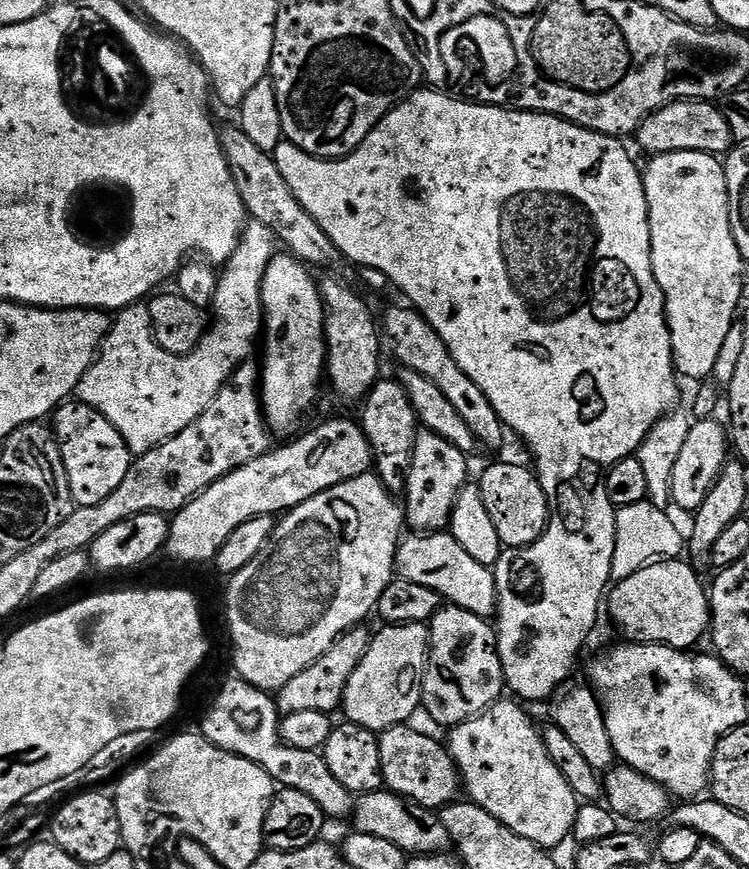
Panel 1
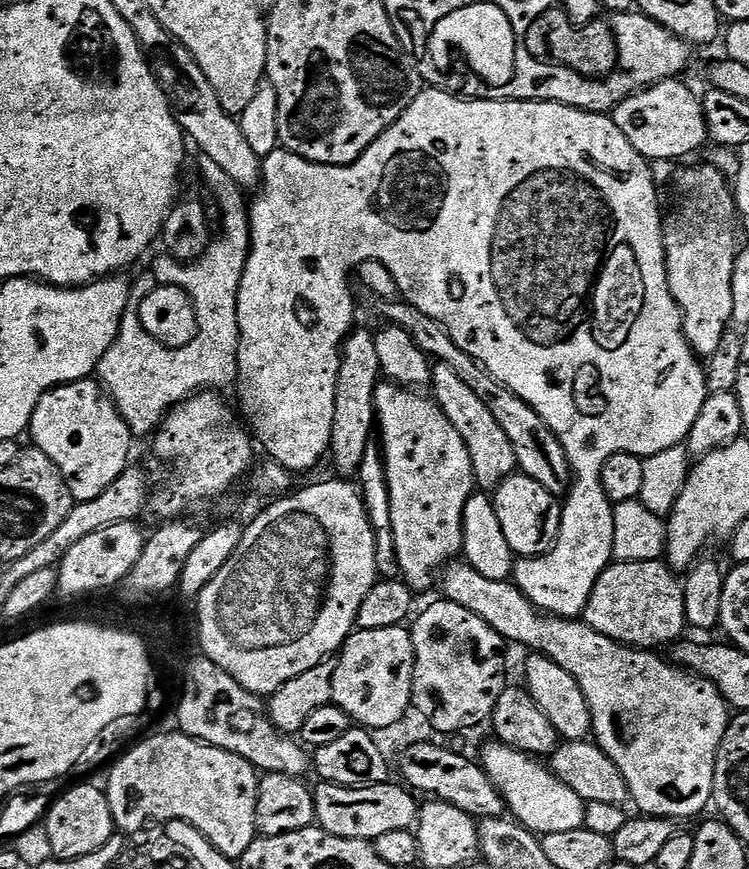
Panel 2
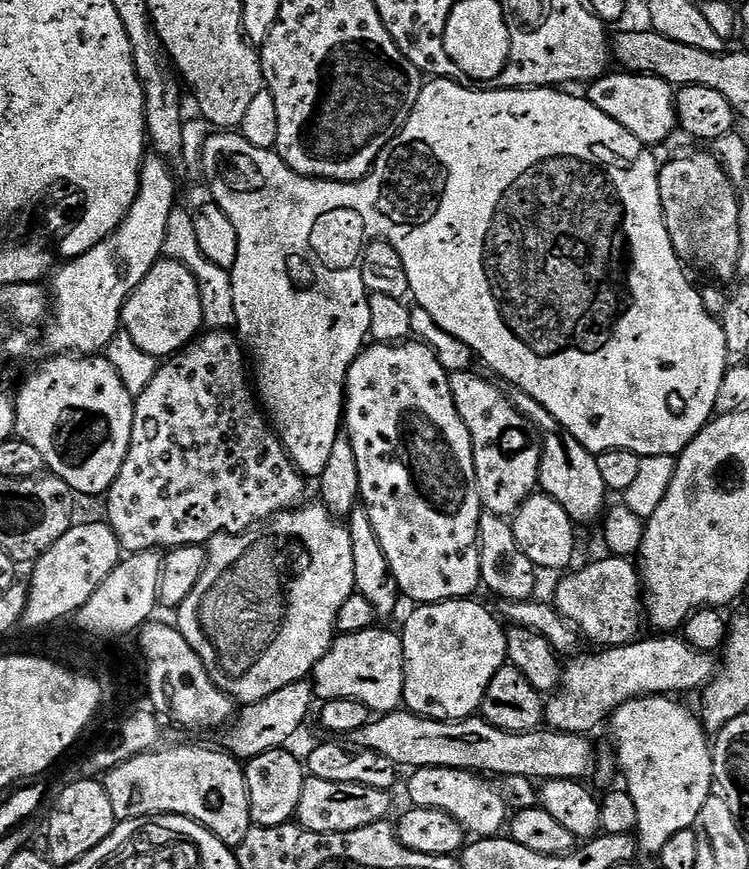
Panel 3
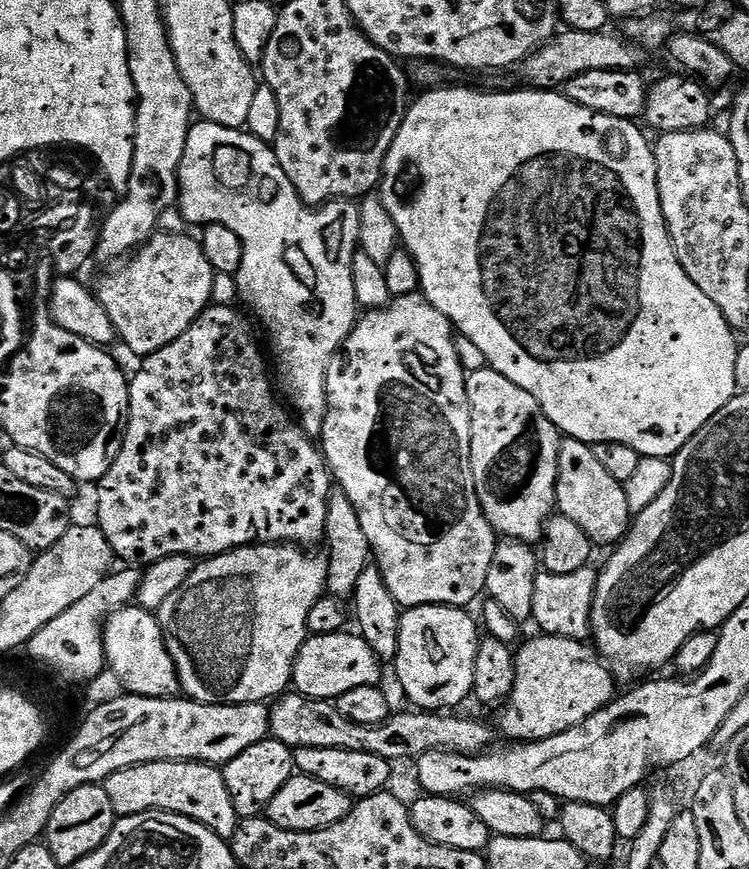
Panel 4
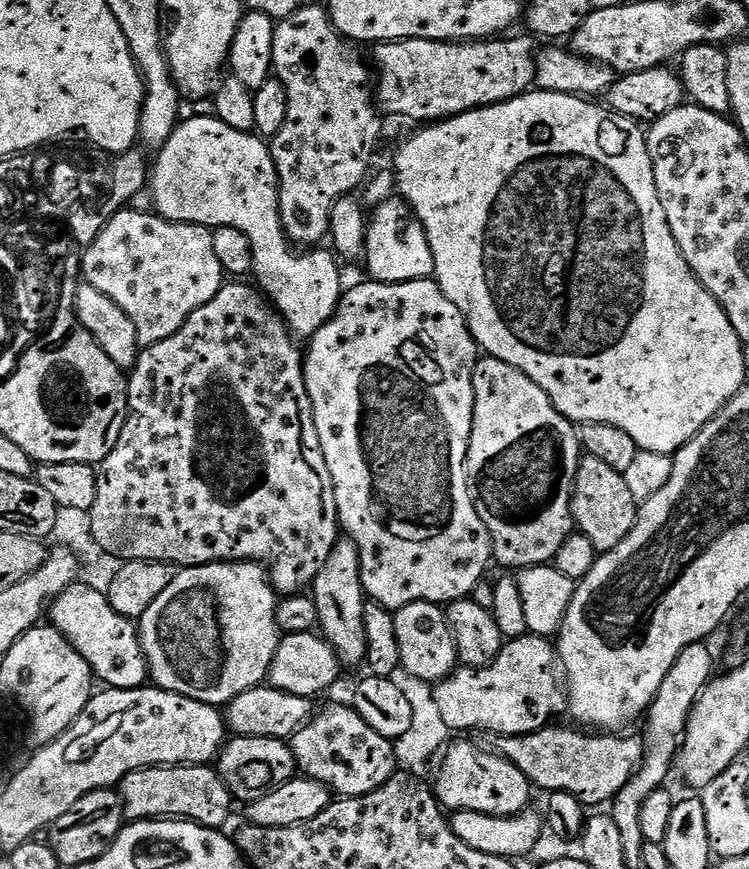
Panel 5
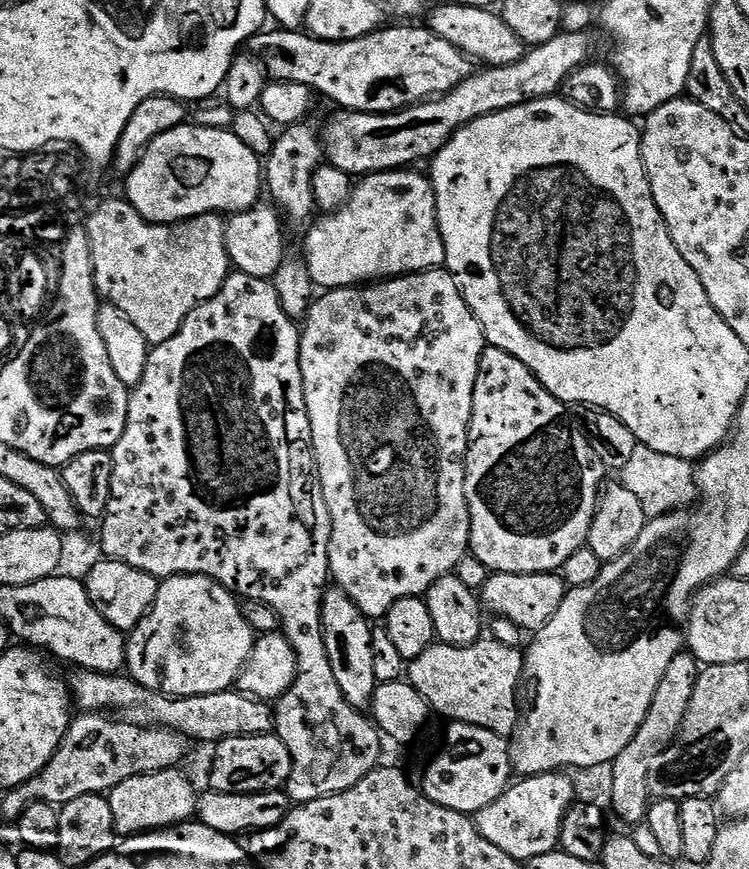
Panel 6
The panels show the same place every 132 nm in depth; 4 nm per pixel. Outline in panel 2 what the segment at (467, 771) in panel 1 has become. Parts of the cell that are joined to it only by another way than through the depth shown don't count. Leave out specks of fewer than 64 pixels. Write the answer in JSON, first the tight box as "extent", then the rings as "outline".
{"extent":[482,742,586,836],"outline":[[[491,742],[484,748],[482,767],[485,774],[494,782],[504,795],[506,808],[517,824],[537,836],[563,834],[566,830],[578,830],[584,827],[584,806],[586,801],[578,798],[566,782],[562,782],[552,773],[551,767],[544,768],[539,759],[519,752],[517,748],[508,748],[499,742]]]}

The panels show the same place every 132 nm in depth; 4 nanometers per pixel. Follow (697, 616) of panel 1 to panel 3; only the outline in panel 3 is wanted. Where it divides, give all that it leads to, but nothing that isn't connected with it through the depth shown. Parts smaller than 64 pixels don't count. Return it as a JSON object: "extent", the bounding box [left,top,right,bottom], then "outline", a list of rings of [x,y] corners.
{"extent":[554,554,642,650],"outline":[[[611,554],[605,557],[605,560],[596,560],[577,572],[564,574],[569,576],[561,575],[554,607],[585,641],[593,640],[598,644],[596,646],[607,650],[623,648],[641,635],[642,585],[637,565],[631,559]]]}

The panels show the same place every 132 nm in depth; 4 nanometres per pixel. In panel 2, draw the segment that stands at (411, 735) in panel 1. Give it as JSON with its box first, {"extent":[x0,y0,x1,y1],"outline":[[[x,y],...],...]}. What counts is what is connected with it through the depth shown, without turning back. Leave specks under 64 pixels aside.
{"extent":[400,744,505,820],"outline":[[[412,744],[404,752],[400,772],[404,775],[403,783],[409,789],[417,793],[425,792],[425,797],[444,800],[448,804],[458,806],[463,812],[469,812],[480,820],[505,815],[503,793],[496,788],[477,761],[475,764],[474,761],[467,760],[460,752],[451,752],[440,744]]]}

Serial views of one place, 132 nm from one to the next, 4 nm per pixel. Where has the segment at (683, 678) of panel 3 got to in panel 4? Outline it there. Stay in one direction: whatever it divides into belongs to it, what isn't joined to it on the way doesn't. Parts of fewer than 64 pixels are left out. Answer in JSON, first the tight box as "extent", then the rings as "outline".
{"extent":[499,634,618,741],"outline":[[[536,634],[533,640],[526,640],[514,652],[514,690],[499,709],[500,728],[509,736],[509,741],[554,738],[554,734],[562,734],[562,730],[570,730],[586,722],[590,714],[607,708],[610,701],[616,699],[618,689],[612,677],[613,669],[595,647],[583,640],[547,634]]]}

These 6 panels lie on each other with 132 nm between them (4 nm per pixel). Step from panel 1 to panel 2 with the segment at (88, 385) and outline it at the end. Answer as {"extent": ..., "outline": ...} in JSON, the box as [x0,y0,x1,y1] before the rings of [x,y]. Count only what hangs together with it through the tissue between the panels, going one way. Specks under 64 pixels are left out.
{"extent":[98,156,252,437],"outline":[[[200,156],[200,176],[204,179],[206,187],[212,191],[212,196],[216,199],[216,204],[220,207],[220,224],[224,229],[211,241],[211,244],[192,263],[181,263],[169,254],[162,256],[153,255],[152,268],[156,272],[164,272],[163,279],[168,282],[175,282],[179,287],[187,292],[198,318],[198,330],[194,342],[190,342],[181,348],[168,348],[164,344],[159,344],[157,340],[143,338],[135,340],[132,336],[121,334],[116,337],[116,341],[102,354],[102,362],[98,369],[98,380],[105,392],[111,396],[116,404],[116,409],[126,426],[131,430],[133,437],[151,437],[159,429],[165,416],[171,412],[175,404],[181,404],[183,400],[189,400],[197,392],[205,390],[223,389],[223,384],[231,385],[236,379],[238,370],[238,342],[240,341],[240,331],[238,330],[238,290],[242,286],[242,274],[246,270],[248,261],[248,251],[252,245],[250,238],[250,220],[248,210],[250,207],[249,197],[245,189],[240,187],[218,162],[213,162],[211,158]]]}

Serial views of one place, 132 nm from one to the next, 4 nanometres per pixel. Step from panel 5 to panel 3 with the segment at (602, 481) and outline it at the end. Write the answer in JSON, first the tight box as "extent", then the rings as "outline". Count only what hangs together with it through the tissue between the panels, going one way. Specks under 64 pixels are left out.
{"extent":[536,407,610,526],"outline":[[[537,407],[536,420],[542,433],[542,451],[540,453],[540,483],[543,495],[554,498],[566,514],[580,526],[591,520],[599,521],[605,511],[604,499],[610,496],[606,482],[602,482],[602,473],[598,471],[596,456],[578,438],[571,436],[565,428],[542,407]]]}

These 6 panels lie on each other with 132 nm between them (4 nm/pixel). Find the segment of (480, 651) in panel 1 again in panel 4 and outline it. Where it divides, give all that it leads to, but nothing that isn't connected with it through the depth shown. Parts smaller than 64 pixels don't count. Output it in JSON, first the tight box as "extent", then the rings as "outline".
{"extent":[394,604,482,710],"outline":[[[427,604],[407,609],[401,615],[398,630],[398,654],[394,661],[396,680],[408,695],[409,705],[420,710],[456,710],[464,699],[473,695],[474,666],[478,662],[478,650],[482,628],[464,608],[452,608],[448,604]]]}

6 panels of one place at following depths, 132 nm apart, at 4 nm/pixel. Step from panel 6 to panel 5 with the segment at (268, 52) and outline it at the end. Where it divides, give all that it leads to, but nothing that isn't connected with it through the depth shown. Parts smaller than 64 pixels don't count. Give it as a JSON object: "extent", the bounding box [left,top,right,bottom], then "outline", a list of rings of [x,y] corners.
{"extent":[374,35,538,122],"outline":[[[531,35],[516,36],[513,40],[508,38],[493,38],[491,40],[470,40],[467,42],[457,42],[455,40],[389,40],[383,44],[375,45],[376,68],[374,64],[374,100],[381,113],[389,112],[392,116],[405,116],[408,120],[424,120],[420,122],[439,122],[449,120],[452,116],[457,116],[463,112],[472,112],[476,108],[489,108],[491,104],[501,104],[507,100],[513,100],[524,95],[537,83],[536,78],[536,57],[538,55],[537,41]]]}

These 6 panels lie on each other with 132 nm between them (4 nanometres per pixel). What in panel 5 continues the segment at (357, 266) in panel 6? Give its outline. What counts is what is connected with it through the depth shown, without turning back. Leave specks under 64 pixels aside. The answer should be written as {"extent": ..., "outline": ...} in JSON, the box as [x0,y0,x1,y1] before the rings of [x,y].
{"extent":[363,198,434,284],"outline":[[[393,198],[382,202],[371,209],[368,223],[368,233],[364,243],[363,263],[368,263],[368,272],[373,281],[382,284],[401,284],[411,280],[426,280],[434,273],[434,254],[430,250],[430,242],[426,238],[426,230],[419,218],[412,213],[412,207],[403,199]]]}

